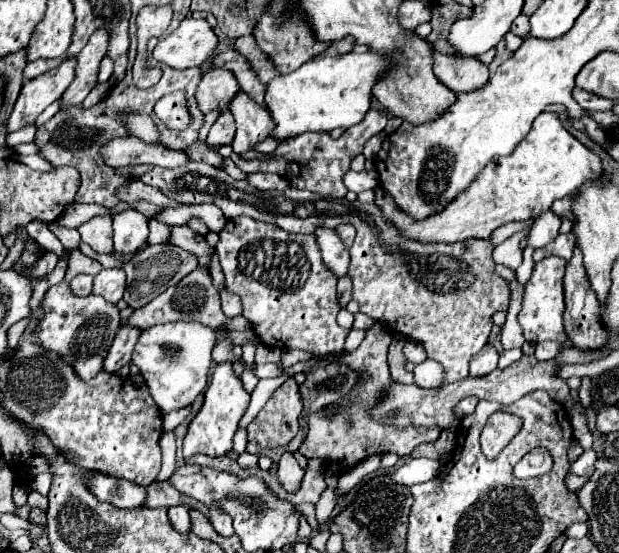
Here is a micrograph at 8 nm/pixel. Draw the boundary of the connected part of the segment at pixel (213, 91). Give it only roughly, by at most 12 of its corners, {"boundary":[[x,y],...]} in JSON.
{"boundary":[[211,68],[195,100],[203,114],[227,104],[239,84],[233,72]]}

